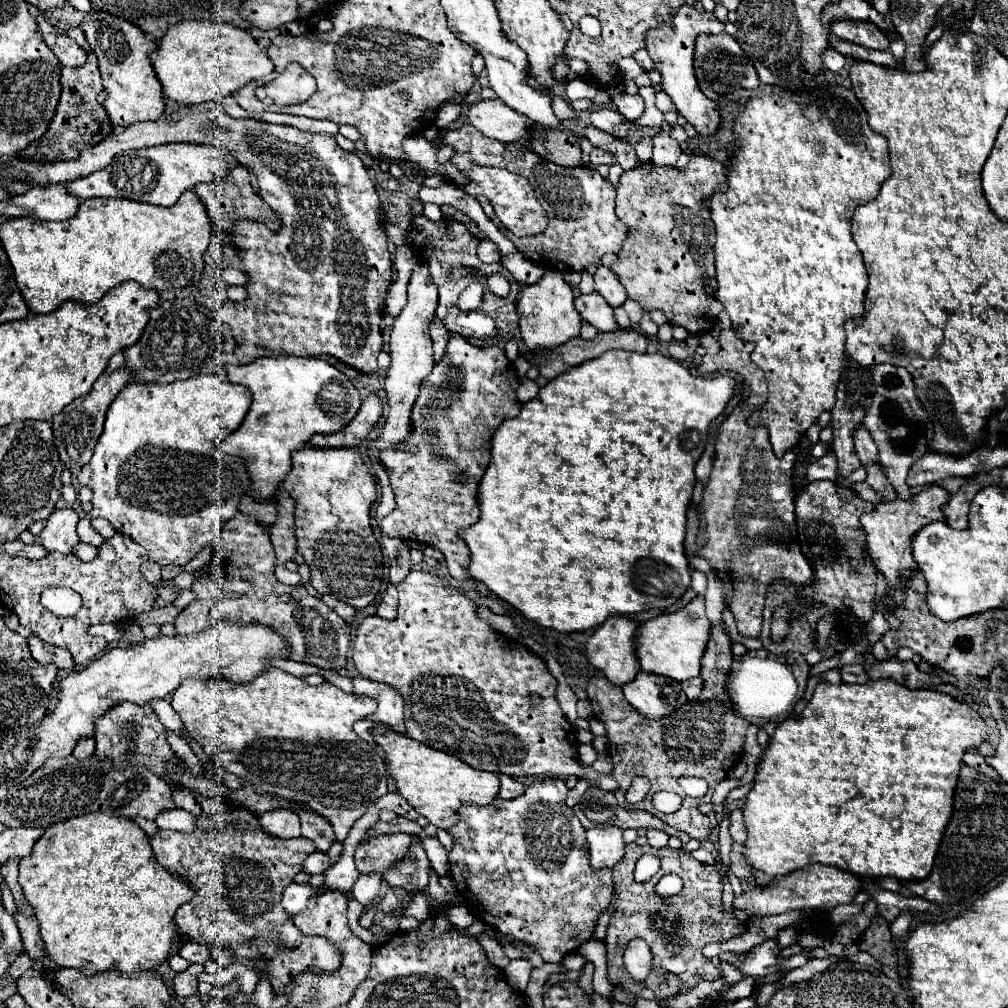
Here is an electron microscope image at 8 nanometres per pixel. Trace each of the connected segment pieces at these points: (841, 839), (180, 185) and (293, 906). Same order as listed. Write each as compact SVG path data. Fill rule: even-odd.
M878 679L868 681L864 685L850 685L850 683L826 683L820 681L812 699L808 701L806 709L798 717L784 719L772 739L770 745L764 749L764 755L756 769L756 781L752 791L748 793L748 803L744 807L744 823L748 829L748 839L744 843L744 857L754 869L760 869L772 877L788 875L796 869L802 869L810 863L832 865L842 871L850 871L864 879L878 879L878 877L892 877L892 879L926 879L930 875L938 845L942 841L942 831L950 821L950 811L954 809L954 787L958 783L958 771L962 767L962 755L970 749L978 749L988 739L988 727L984 719L966 703L958 703L952 697L938 693L934 689L908 689L892 679Z
M170 143L158 147L144 147L136 151L128 151L112 161L104 171L96 171L88 177L76 179L66 185L76 197L92 199L132 199L152 205L170 207L178 201L178 197L192 189L198 183L212 183L212 179L226 179L230 173L224 155L208 145L192 145L192 143Z
M292 883L282 897L282 905L290 915L296 915L306 909L308 901L318 895L318 887L312 887L310 883Z

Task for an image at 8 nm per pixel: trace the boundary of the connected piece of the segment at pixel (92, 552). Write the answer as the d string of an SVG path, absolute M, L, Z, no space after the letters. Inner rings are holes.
M78 543L78 547L74 547L74 551L72 551L80 561L92 561L92 559L96 559L96 547L92 547L92 545L86 545L86 543Z

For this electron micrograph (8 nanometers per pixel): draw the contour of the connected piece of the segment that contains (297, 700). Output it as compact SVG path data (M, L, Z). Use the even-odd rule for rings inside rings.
M268 667L262 675L258 675L254 681L250 683L222 683L222 681L216 681L216 679L210 679L210 681L202 681L202 679L188 679L184 683L180 683L180 687L172 693L170 697L170 703L174 707L174 711L180 715L180 719L184 721L188 733L194 737L196 743L202 745L204 753L214 759L218 765L222 765L228 773L234 773L238 775L244 783L248 785L254 785L258 787L260 791L264 793L270 793L270 795L276 795L276 797L284 797L284 799L290 799L290 801L296 801L296 803L302 803L306 807L310 807L312 811L320 813L322 817L326 817L330 821L330 825L334 827L334 833L336 833L336 839L342 841L346 839L348 831L352 829L352 825L362 817L362 813L366 813L366 809L378 801L382 795L388 793L388 781L386 781L386 767L384 767L384 761L382 757L374 751L374 747L366 741L362 741L354 731L352 731L352 725L358 721L358 719L364 719L368 715L372 715L376 711L376 703L374 699L370 697L362 697L362 695L354 695L354 693L344 693L340 691L336 685L332 683L322 683L318 687L312 687L308 685L304 679L300 677L294 677L290 673L284 673L276 667Z

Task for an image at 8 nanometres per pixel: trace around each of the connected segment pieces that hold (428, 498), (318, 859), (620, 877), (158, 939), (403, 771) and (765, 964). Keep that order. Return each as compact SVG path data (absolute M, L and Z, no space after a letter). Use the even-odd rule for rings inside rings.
M450 337L446 355L438 361L432 373L424 379L420 387L420 395L412 407L412 433L406 443L398 443L400 449L388 451L384 457L390 485L396 497L396 509L386 515L378 529L384 537L396 537L402 541L418 541L424 545L432 545L446 555L446 563L452 579L466 581L470 551L460 537L460 529L474 525L480 519L478 511L478 483L490 463L490 441L494 431L506 419L514 419L518 415L518 375L512 363L506 359L504 349L492 347L476 347L462 337Z
M312 853L312 855L308 855L304 871L308 871L310 875L314 875L314 873L324 873L326 869L328 867L326 867L326 855L324 853Z
M630 843L626 847L626 851L632 851L632 853L626 853L626 857L618 863L618 867L612 869L616 907L614 907L614 913L608 921L606 939L604 939L606 953L608 953L608 979L610 979L610 983L616 987L626 987L632 993L636 993L636 981L626 973L624 961L622 961L624 949L632 939L644 939L652 949L652 957L654 957L652 967L654 969L648 975L648 979L644 981L644 985L650 987L658 997L670 997L670 995L686 991L688 985L684 983L684 977L690 977L690 985L700 983L700 981L720 979L720 971L712 965L710 959L706 959L702 955L702 947L706 943L724 941L722 933L720 933L722 885L718 883L716 867L696 861L686 851L680 851L684 855L678 855L678 851L668 849L668 847L654 849L650 845L640 847L636 843ZM644 853L656 853L662 859L662 869L648 883L636 885L632 873L634 873L636 859ZM666 873L674 873L684 881L682 891L672 895L672 897L660 897L654 889L656 883ZM676 963L678 963L680 975L676 975L676 979L674 979L670 971L672 969L676 971Z
M88 813L48 827L34 843L32 853L20 861L18 883L40 921L50 959L60 967L78 969L82 975L156 969L166 961L170 943L176 937L176 909L194 897L192 887L186 887L182 879L176 879L154 859L148 837L132 819L106 813Z
M374 727L372 729L374 741L384 749L384 759L390 777L396 783L396 791L422 815L430 817L444 817L444 821L450 821L456 817L456 809L464 803L474 805L488 805L500 789L498 775L472 769L470 765L462 763L460 759L436 751L432 747L426 747L424 743L418 743L402 733L396 733L388 727Z
M768 939L761 945L756 945L742 959L736 953L722 953L720 961L730 963L732 967L736 967L746 977L748 975L758 975L758 977L762 975L764 977L764 975L770 975L770 973L776 973L776 971L788 971L798 968L800 965L806 965L808 957L804 953L790 957L776 955L776 940Z

